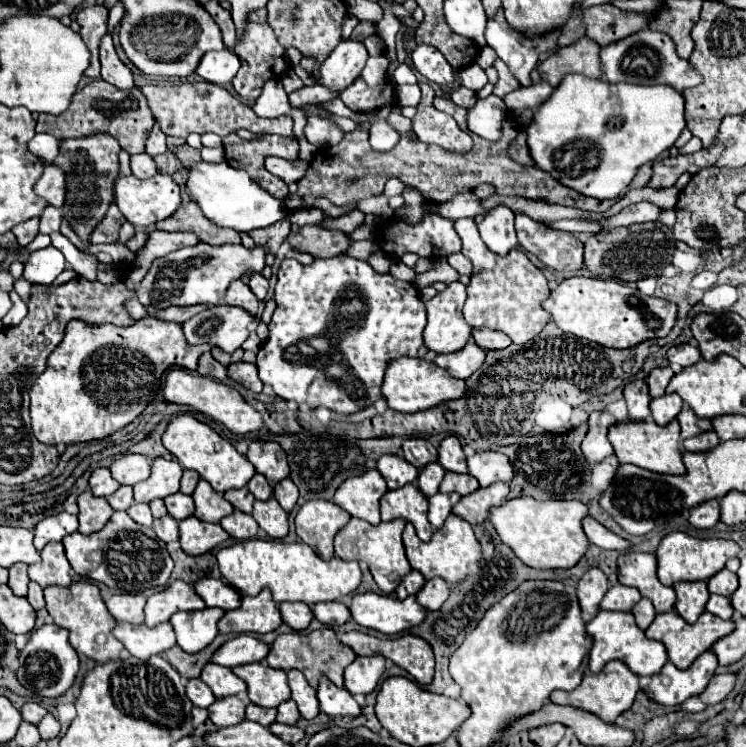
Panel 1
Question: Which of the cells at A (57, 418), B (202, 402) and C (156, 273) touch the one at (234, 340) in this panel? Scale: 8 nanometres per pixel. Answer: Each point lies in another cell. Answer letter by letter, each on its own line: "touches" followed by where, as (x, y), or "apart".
A: touches (189, 342)
B: apart
C: touches (214, 304)

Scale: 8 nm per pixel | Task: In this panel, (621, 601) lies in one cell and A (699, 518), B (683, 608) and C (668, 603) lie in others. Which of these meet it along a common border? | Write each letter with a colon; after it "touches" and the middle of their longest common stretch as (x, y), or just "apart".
A: apart
B: apart
C: touches (632, 586)

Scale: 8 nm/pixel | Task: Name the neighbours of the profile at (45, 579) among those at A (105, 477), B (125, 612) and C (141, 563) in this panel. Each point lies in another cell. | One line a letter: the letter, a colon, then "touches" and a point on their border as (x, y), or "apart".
A: apart
B: apart
C: touches (66, 556)

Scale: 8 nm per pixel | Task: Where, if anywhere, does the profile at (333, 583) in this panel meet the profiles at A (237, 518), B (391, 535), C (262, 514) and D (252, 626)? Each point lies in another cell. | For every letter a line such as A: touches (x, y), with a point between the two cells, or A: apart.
A: touches (247, 539)
B: touches (346, 560)
C: touches (274, 538)
D: touches (260, 591)

